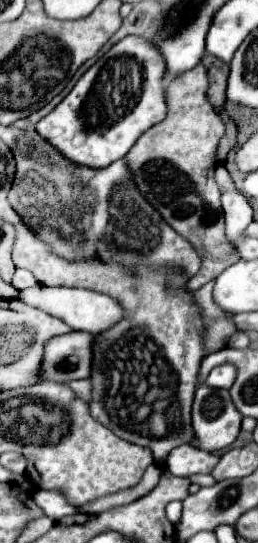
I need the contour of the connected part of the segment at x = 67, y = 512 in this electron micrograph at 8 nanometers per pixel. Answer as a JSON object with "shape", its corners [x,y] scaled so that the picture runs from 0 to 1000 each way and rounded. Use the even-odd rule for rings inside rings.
{"shape":[[[136,902],[128,910],[136,928],[174,943],[174,950],[190,950],[198,958],[236,958],[244,950],[275,950],[298,947],[306,939],[260,924],[260,917],[236,906],[205,906],[205,902]]]}

